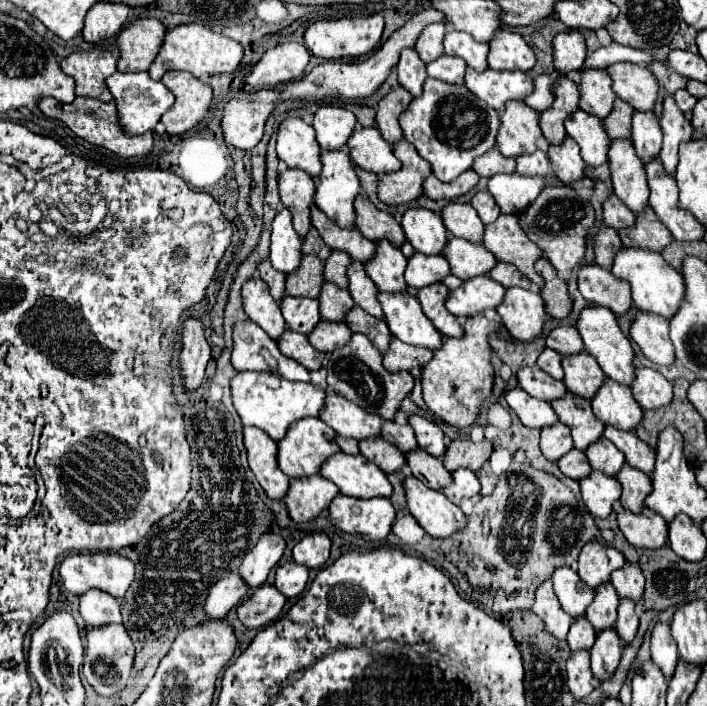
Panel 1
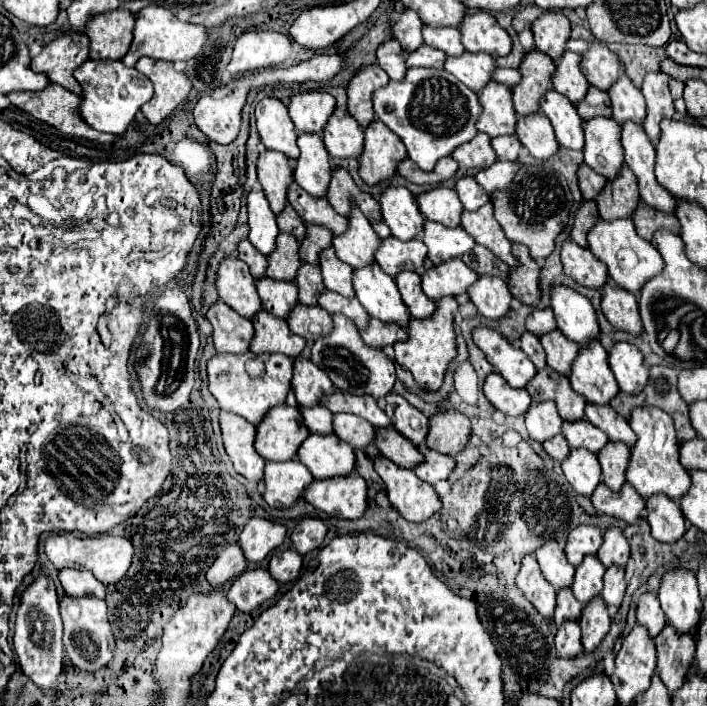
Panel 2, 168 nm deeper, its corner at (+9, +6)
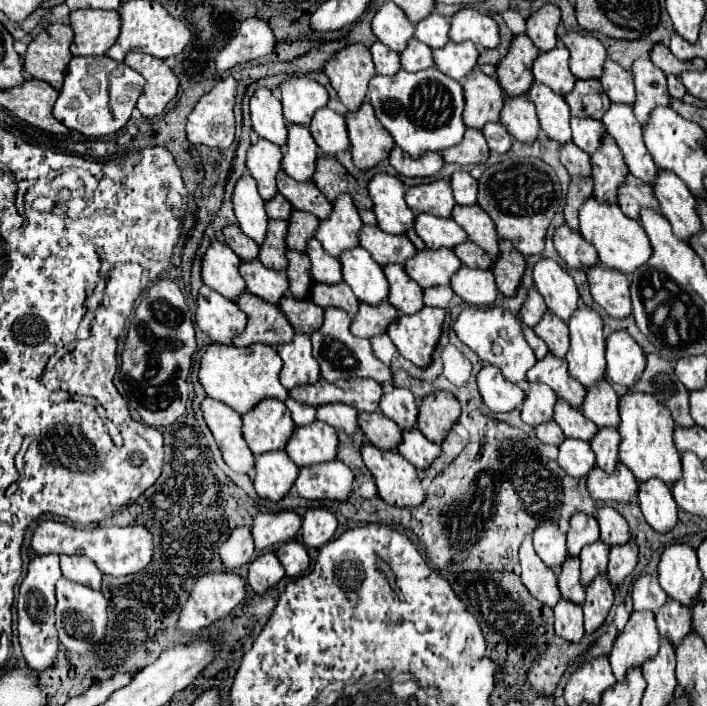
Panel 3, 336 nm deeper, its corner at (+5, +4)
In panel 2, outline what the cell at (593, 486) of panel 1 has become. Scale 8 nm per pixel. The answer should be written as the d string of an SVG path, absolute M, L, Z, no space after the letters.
M570 449L566 461L562 461L562 471L576 493L586 497L590 497L596 485L602 481L598 459L588 449Z

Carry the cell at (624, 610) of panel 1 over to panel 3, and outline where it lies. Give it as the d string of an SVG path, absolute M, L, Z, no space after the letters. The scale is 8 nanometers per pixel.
M630 541L626 547L614 547L610 549L610 563L608 563L608 581L612 585L618 585L624 581L638 563L638 549Z

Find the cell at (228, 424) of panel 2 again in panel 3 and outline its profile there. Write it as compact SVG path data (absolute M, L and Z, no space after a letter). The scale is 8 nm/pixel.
M210 397L202 401L202 411L222 451L224 463L236 473L252 475L256 459L242 435L242 415L236 413L232 407Z

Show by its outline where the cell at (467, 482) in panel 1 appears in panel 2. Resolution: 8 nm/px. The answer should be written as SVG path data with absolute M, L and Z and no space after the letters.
M418 445L418 451L424 457L424 461L414 467L414 473L420 479L424 479L428 483L436 483L440 479L448 479L448 475L454 469L454 459L450 455L434 453L434 449L428 449L424 445Z

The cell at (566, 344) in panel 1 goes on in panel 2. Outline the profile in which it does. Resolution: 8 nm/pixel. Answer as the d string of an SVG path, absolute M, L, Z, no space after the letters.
M536 309L534 313L530 313L526 317L526 329L534 335L542 335L548 333L552 329L556 329L556 321L554 321L554 313L550 309Z

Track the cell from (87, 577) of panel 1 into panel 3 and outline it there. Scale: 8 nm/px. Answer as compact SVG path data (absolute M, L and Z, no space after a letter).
M44 521L32 535L32 547L38 555L86 555L96 567L112 577L124 577L142 571L152 559L152 535L144 527L94 527L78 529L58 521Z

